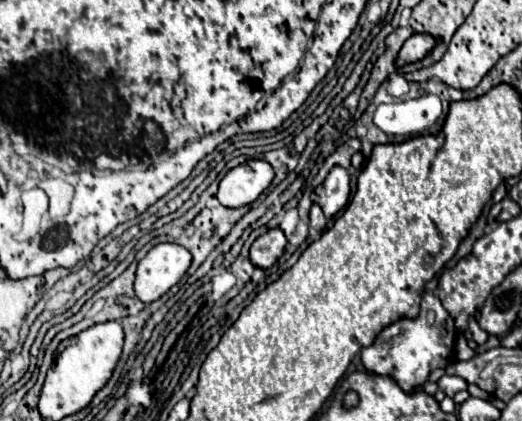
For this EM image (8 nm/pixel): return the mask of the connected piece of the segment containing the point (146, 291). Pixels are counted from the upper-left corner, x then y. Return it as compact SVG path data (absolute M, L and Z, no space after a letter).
M156 244L136 268L134 290L144 304L164 296L186 274L192 254L178 244Z

